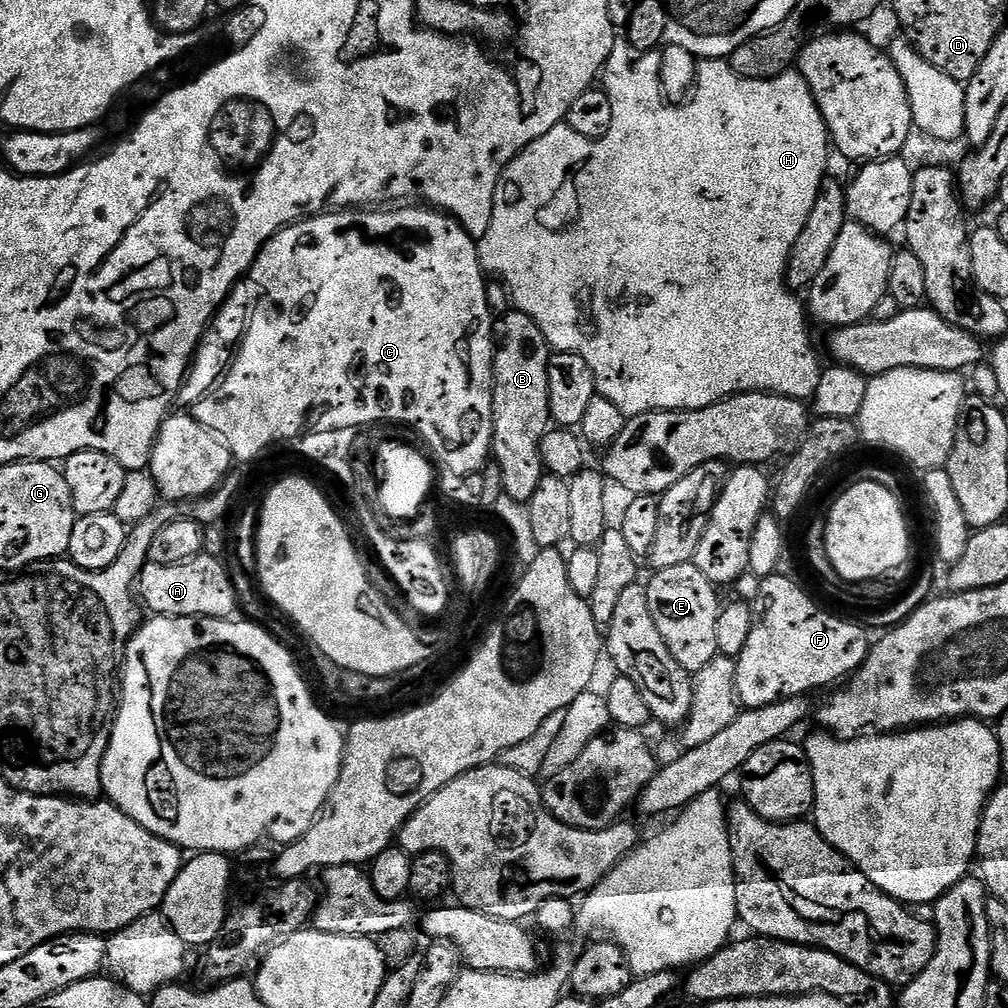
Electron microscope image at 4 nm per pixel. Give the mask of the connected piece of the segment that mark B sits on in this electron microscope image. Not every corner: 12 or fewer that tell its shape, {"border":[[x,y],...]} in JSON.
{"border":[[524,312],[494,324],[492,456],[527,505],[546,474],[549,348]]}

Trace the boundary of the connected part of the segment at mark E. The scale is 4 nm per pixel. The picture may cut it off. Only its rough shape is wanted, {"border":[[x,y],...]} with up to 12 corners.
{"border":[[694,563],[651,573],[650,614],[697,674],[718,653],[722,601]]}

